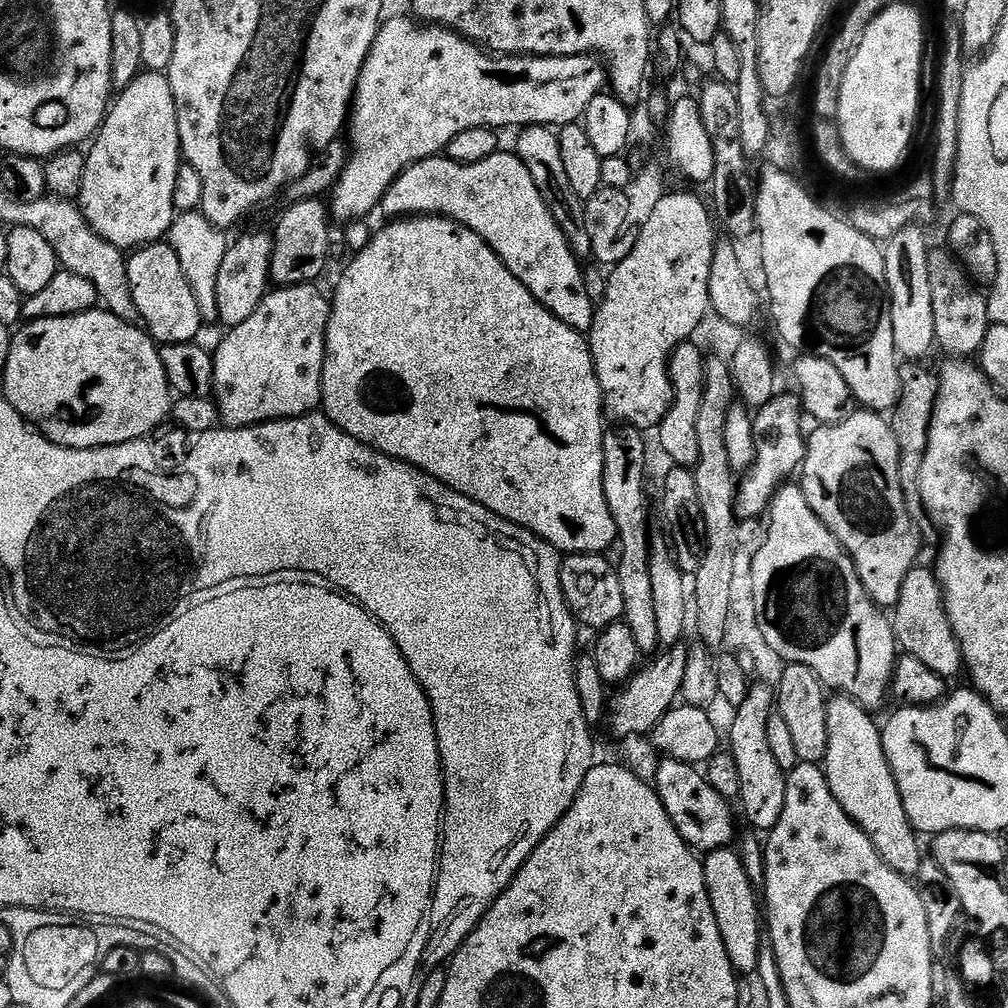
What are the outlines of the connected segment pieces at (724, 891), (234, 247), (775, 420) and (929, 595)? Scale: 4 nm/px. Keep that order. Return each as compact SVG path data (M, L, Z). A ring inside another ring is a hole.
M731 847L709 851L703 857L704 881L708 887L708 897L726 946L726 954L737 973L755 973L759 966L759 948L762 943L762 904L758 899L757 885L752 884L746 874L746 866L739 851Z
M248 232L245 236L233 239L226 250L226 258L222 258L222 267L218 269L218 320L225 324L225 329L231 330L242 326L254 310L264 300L270 288L270 262L272 261L272 241L273 237L264 232Z
M776 394L772 400L755 409L752 425L754 426L754 450L756 457L747 472L739 477L736 489L736 515L741 521L752 520L755 516L763 517L772 506L776 493L797 475L803 465L806 451L806 428L800 421L802 405L799 395L781 396Z
M917 566L910 570L910 574L906 574L902 582L902 594L898 594L891 621L897 645L907 655L918 658L918 662L930 666L930 670L934 670L934 674L939 676L951 678L959 672L961 675L964 656L960 653L960 643L956 641L944 609L944 595L940 593L940 583L936 581L935 571L931 567Z

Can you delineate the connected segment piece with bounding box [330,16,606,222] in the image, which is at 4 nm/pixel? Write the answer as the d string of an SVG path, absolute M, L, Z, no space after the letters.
M396 16L393 20L385 19L380 25L380 31L376 33L376 40L372 49L368 51L366 62L360 71L360 77L356 83L356 95L352 97L350 109L350 132L352 128L352 140L350 139L350 155L348 165L342 170L335 188L330 193L330 216L333 221L346 220L345 222L363 221L372 211L381 207L383 198L388 192L388 187L395 182L404 171L419 160L429 160L432 156L439 156L458 138L465 130L475 128L491 128L501 130L511 124L519 126L531 126L542 124L545 126L563 126L577 123L583 117L585 110L594 102L596 96L601 95L606 88L606 68L595 55L586 56L505 56L493 54L478 44L464 39L459 32L443 26L425 26L415 19L407 20L404 16Z

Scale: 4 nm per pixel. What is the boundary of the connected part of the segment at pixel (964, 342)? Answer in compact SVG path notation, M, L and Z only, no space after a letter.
M933 247L928 253L928 273L930 274L930 298L934 302L935 347L941 348L948 358L972 358L977 355L990 327L988 319L988 296L977 287L964 266L952 252Z

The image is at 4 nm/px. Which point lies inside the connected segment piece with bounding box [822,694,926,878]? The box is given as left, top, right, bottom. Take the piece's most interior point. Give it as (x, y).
(859, 776)

